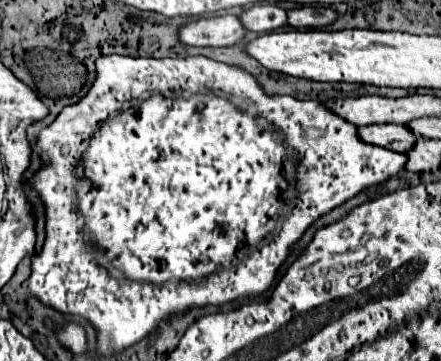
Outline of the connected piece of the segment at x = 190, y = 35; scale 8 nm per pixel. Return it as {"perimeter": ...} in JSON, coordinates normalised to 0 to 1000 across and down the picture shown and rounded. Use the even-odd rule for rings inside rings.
{"perimeter":[[[540,44],[449,50],[408,83],[408,111],[431,127],[531,127],[558,105],[567,83]]]}

